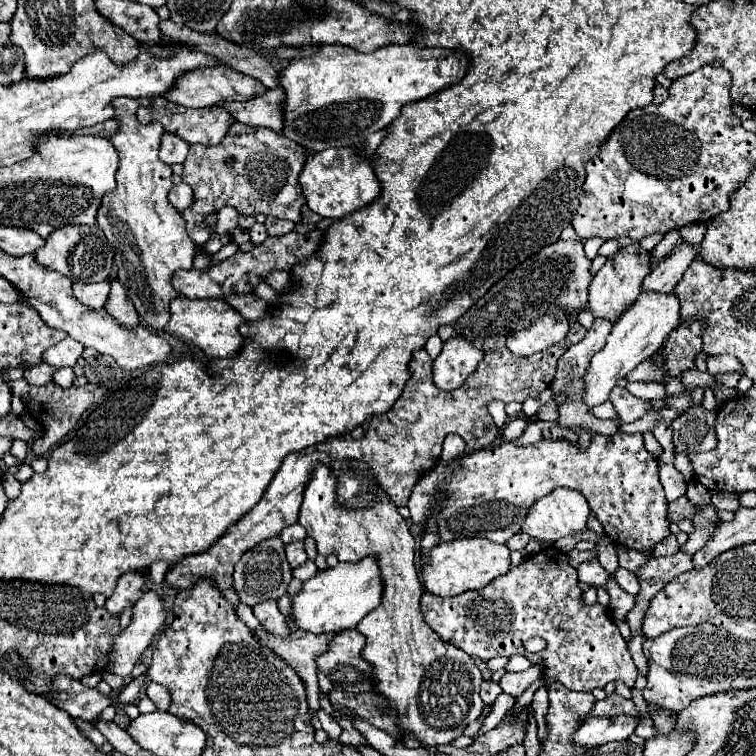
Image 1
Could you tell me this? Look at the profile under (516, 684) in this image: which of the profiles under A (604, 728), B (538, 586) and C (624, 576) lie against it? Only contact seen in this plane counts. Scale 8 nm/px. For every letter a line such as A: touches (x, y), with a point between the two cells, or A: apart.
A: apart
B: touches (539, 669)
C: apart

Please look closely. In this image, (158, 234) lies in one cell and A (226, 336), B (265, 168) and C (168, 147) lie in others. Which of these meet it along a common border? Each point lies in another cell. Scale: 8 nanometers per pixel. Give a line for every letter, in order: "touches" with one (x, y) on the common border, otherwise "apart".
A: touches (169, 312)
B: touches (186, 229)
C: touches (158, 152)

